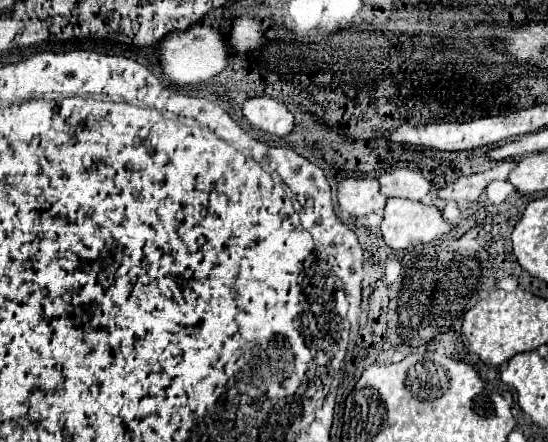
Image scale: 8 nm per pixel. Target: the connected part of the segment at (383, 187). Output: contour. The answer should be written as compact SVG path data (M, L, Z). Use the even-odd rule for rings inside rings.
M398 168L394 170L394 174L380 176L380 192L384 192L384 196L422 200L430 194L430 190L432 184L420 172L414 170Z

